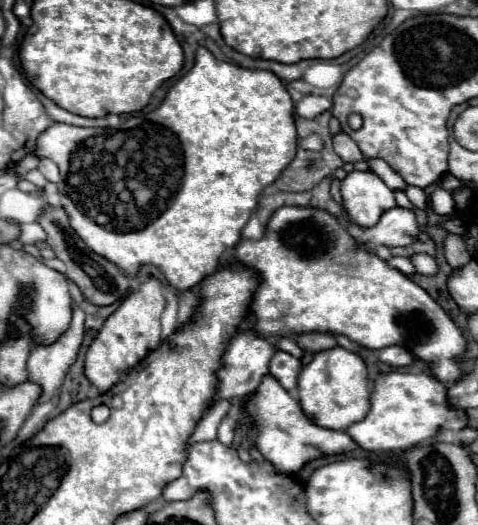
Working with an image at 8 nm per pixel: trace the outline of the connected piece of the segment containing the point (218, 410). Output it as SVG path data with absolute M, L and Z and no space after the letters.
M220 400L220 402L216 402L216 404L204 414L204 418L198 422L198 426L196 426L196 430L194 430L194 434L192 434L192 438L190 438L188 444L200 442L200 440L214 440L214 438L216 438L216 430L218 430L218 424L220 424L220 420L226 416L228 408L230 408L230 400Z

